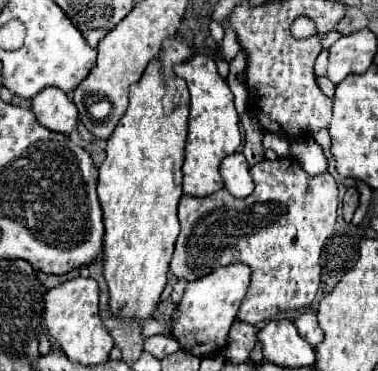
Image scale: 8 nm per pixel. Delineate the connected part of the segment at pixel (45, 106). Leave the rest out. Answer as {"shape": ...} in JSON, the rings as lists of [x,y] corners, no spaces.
{"shape":[[[47,87],[39,95],[35,95],[31,111],[35,113],[37,121],[49,131],[69,135],[77,127],[75,103],[67,93],[55,87]]]}

